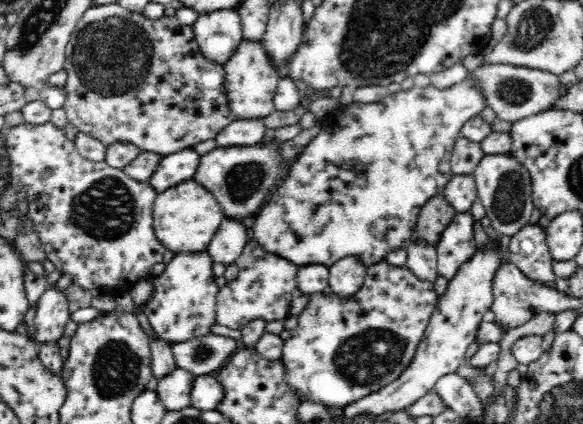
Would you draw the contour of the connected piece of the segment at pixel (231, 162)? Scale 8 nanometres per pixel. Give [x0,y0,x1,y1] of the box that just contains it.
[192,140,286,223]

